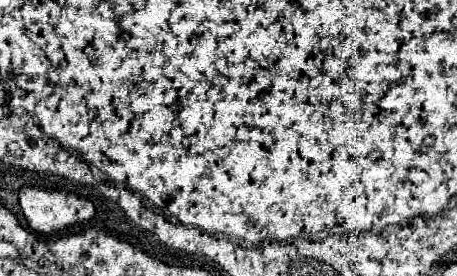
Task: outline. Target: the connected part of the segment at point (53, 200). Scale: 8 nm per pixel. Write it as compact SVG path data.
M22 187L20 207L28 225L42 235L64 231L76 223L88 223L96 213L88 199L36 187Z

